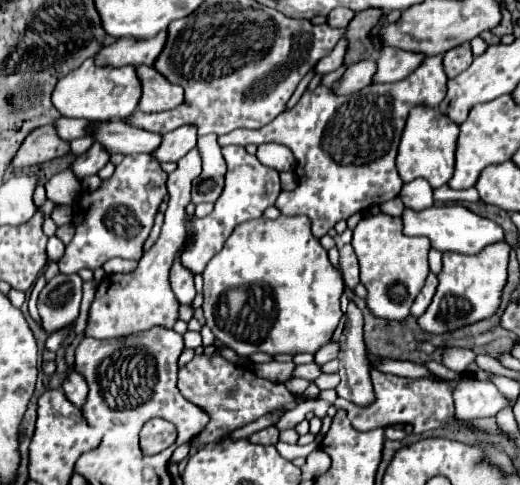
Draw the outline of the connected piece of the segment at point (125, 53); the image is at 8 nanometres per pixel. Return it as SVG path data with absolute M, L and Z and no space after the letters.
M159 32L155 38L147 38L143 42L135 38L117 38L113 44L101 48L93 60L97 66L127 66L127 64L149 64L153 66L159 50L163 50L163 42L167 32Z

